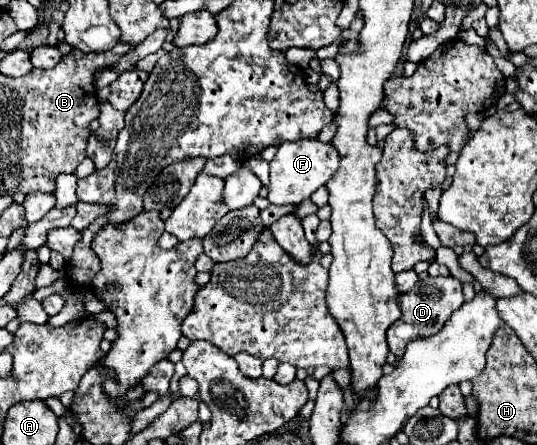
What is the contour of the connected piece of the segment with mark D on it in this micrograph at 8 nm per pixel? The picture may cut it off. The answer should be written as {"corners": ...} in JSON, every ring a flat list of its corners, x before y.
{"corners":[[424,277,408,293,402,293,398,303,402,317,396,323,392,323,388,329,388,347,400,359,410,341,438,333,444,327,444,323,450,319,450,315,458,307,462,307,464,303,462,283,454,277]]}

